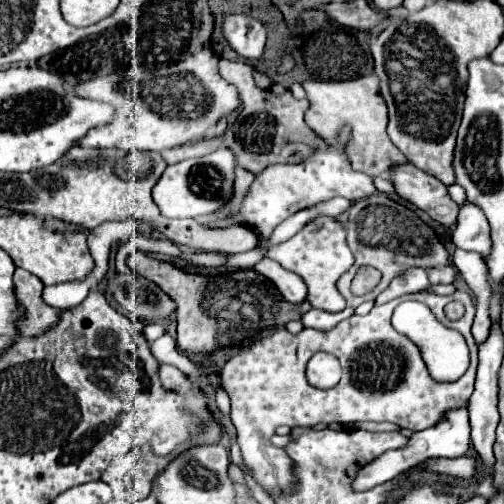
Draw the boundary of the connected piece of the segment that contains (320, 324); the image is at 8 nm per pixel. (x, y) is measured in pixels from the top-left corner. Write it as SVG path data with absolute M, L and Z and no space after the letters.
M345 308L343 312L337 312L337 314L331 314L331 312L325 312L325 310L309 310L303 314L301 322L305 328L315 328L315 330L331 330L337 322L345 320L353 316L353 308Z

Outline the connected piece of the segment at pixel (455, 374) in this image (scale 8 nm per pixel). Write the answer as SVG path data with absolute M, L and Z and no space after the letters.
M411 300L403 302L395 308L391 323L395 330L409 336L421 348L423 360L435 380L439 382L459 380L463 372L469 368L469 350L467 350L467 344L461 332L455 332L443 326L439 320L435 320L433 312L427 306Z

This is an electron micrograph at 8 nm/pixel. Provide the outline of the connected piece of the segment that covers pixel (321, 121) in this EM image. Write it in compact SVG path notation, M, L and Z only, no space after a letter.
M359 76L355 80L347 82L303 82L303 88L307 92L307 100L311 102L309 110L305 112L307 126L319 134L321 138L333 142L335 132L339 126L349 124L353 126L353 150L347 150L347 156L351 160L351 166L359 172L365 172L369 176L381 176L389 170L393 164L403 164L407 158L393 146L389 140L385 128L387 128L387 106L379 90L379 78Z

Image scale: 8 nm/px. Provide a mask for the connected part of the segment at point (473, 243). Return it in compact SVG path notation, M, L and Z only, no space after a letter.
M467 202L459 210L457 230L453 232L451 240L453 240L455 246L459 246L463 250L479 252L483 256L483 260L487 260L487 252L491 252L489 224L487 224L487 218L483 216L483 212L477 206Z

